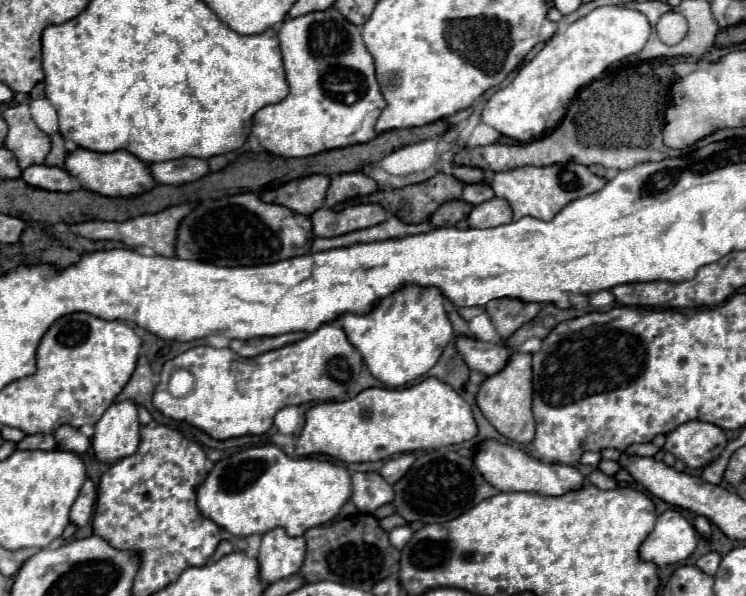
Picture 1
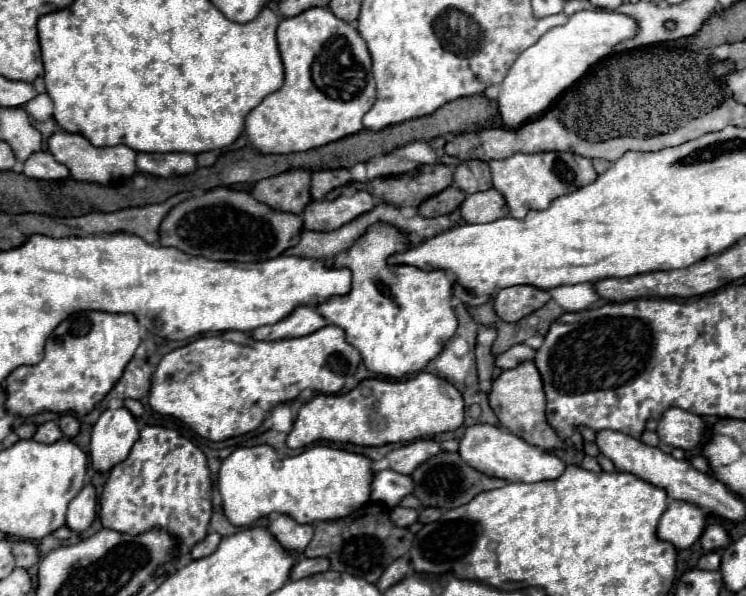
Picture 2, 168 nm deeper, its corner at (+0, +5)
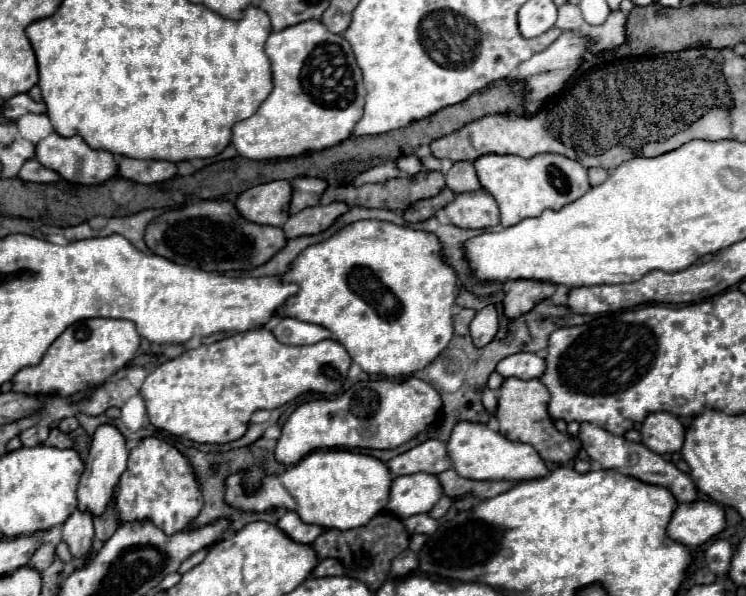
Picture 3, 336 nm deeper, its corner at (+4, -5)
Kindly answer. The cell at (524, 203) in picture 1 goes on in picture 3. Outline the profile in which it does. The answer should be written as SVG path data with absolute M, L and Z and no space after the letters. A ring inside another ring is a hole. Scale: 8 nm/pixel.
M543 153L531 159L517 155L483 155L475 159L473 165L483 189L489 191L499 203L503 227L511 227L527 217L539 217L545 209L561 209L591 189L587 169L563 155Z

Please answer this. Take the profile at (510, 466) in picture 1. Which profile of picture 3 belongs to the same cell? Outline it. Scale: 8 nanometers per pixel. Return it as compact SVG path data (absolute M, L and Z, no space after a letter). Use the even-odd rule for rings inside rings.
M469 421L457 423L447 443L447 451L455 471L467 479L479 479L479 481L507 479L519 483L519 481L539 479L549 473L547 465L531 445L509 441L497 431L491 431L487 425L481 423L469 423Z

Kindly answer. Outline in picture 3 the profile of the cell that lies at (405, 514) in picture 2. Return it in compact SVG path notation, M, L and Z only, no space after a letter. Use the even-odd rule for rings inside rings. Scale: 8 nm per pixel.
M413 515L413 517L407 517L403 521L403 525L407 527L407 533L413 535L413 533L425 533L425 535L431 535L435 529L437 529L437 521L431 519L429 515Z

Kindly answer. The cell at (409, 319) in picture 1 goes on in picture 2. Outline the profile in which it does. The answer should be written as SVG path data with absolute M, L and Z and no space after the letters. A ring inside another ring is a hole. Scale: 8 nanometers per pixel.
M391 223L367 227L367 231L333 261L333 269L351 269L351 291L315 305L327 324L345 331L345 339L361 353L369 371L393 379L421 371L457 329L457 317L451 307L453 281L449 273L443 269L421 271L413 265L391 265L389 257L403 251L407 251L407 233Z

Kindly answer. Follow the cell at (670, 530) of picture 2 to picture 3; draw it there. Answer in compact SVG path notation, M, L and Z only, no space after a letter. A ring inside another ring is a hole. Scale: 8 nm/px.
M695 501L677 505L667 525L667 535L685 547L699 547L713 539L723 529L725 529L723 507L717 503Z

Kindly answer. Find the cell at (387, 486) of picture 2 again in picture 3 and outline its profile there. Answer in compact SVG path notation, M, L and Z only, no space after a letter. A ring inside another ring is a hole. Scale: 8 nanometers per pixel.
M415 473L405 477L395 477L389 491L387 511L397 515L399 519L427 513L443 495L441 485L435 475Z

